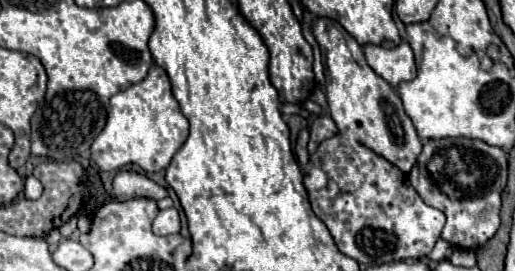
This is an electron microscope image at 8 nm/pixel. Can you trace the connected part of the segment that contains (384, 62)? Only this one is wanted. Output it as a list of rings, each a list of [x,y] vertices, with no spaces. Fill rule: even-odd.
[[[402,43],[394,49],[364,45],[364,55],[368,65],[394,89],[398,89],[400,83],[414,79],[416,65],[414,65],[414,55],[408,43]]]

